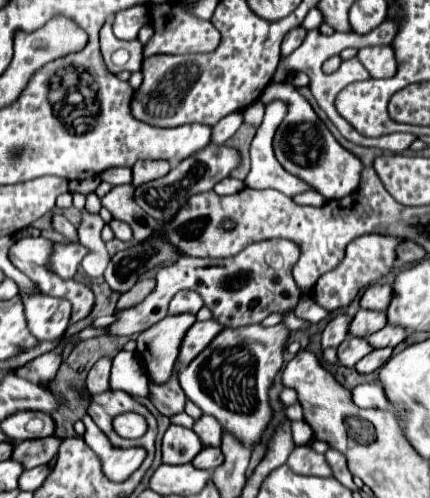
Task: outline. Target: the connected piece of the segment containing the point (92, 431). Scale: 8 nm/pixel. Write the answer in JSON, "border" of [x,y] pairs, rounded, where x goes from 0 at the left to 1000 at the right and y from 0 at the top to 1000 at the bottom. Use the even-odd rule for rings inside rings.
{"border":[[[195,835],[191,847],[200,855],[200,867],[191,880],[233,920],[237,946],[247,952],[247,960],[265,968],[288,968],[335,928],[340,920],[335,900],[270,900],[256,892],[242,867],[214,847],[214,839]]]}

